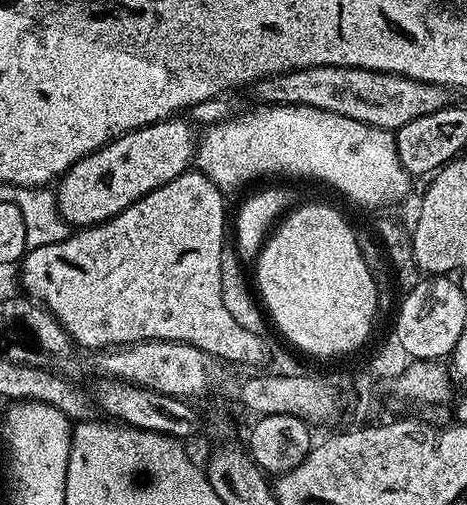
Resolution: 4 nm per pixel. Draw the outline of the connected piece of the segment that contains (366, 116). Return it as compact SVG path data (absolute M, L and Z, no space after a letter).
M319 66L318 68L297 68L294 72L287 72L279 76L268 76L256 80L251 85L251 92L261 106L270 104L303 104L315 106L319 110L327 110L335 114L343 114L347 118L355 118L355 122L370 124L376 128L396 130L407 126L407 122L415 122L415 118L423 118L423 114L435 114L435 110L450 107L450 89L438 84L428 84L412 80L406 76L397 76L393 72L376 72L362 68L344 68L343 66Z

